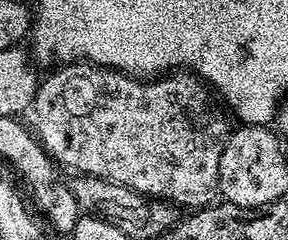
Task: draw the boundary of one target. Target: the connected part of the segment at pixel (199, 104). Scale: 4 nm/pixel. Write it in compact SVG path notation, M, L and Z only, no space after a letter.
M80 62L56 67L42 77L41 83L47 87L47 92L61 90L63 94L63 90L73 90L71 94L77 92L77 98L71 102L77 102L77 106L91 106L91 114L87 112L85 116L85 146L79 148L79 144L71 144L67 150L63 146L59 150L57 142L51 142L49 138L49 144L55 144L50 159L56 165L62 166L66 160L75 162L83 158L85 170L80 170L78 175L120 184L142 196L154 196L156 200L166 200L180 209L187 208L183 210L198 210L216 199L221 154L227 144L229 127L226 118L219 113L220 105L211 104L212 89L198 76L186 70L176 70L162 78L136 78L113 68Z

